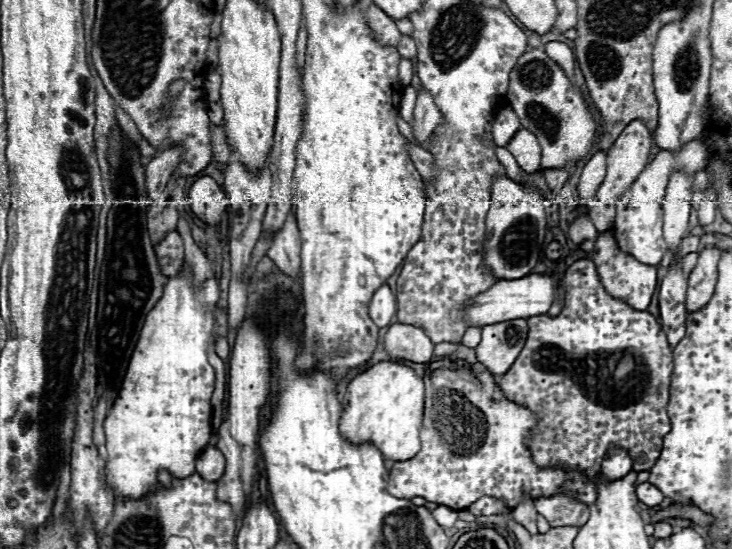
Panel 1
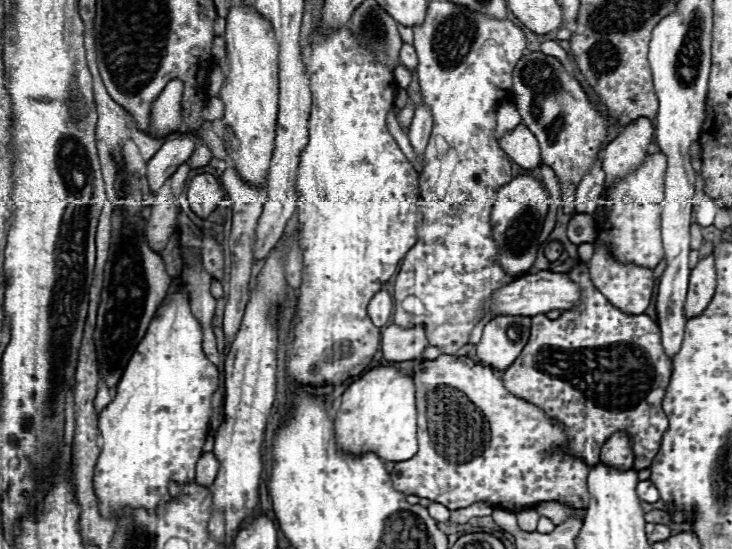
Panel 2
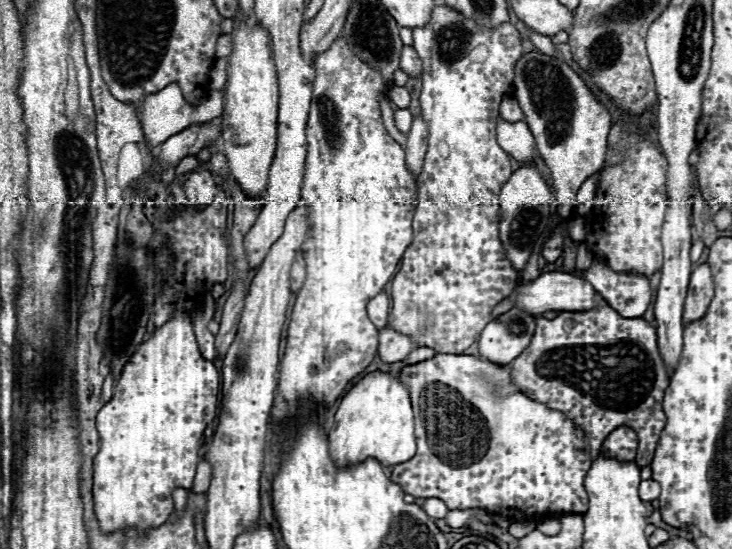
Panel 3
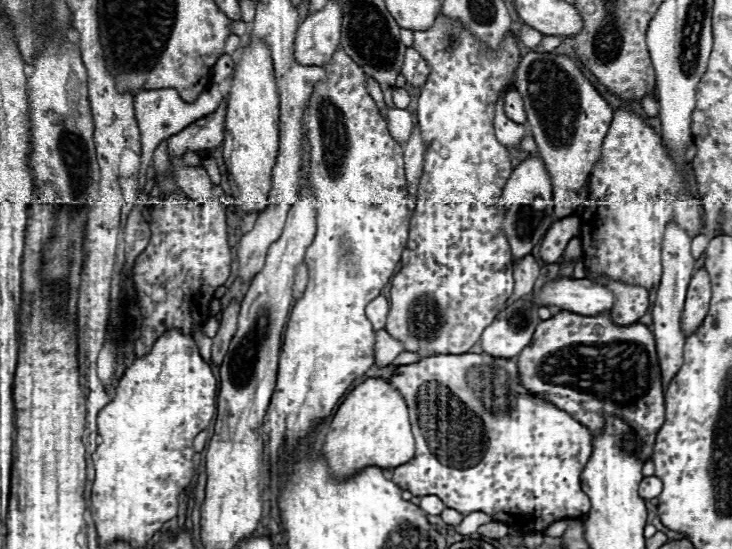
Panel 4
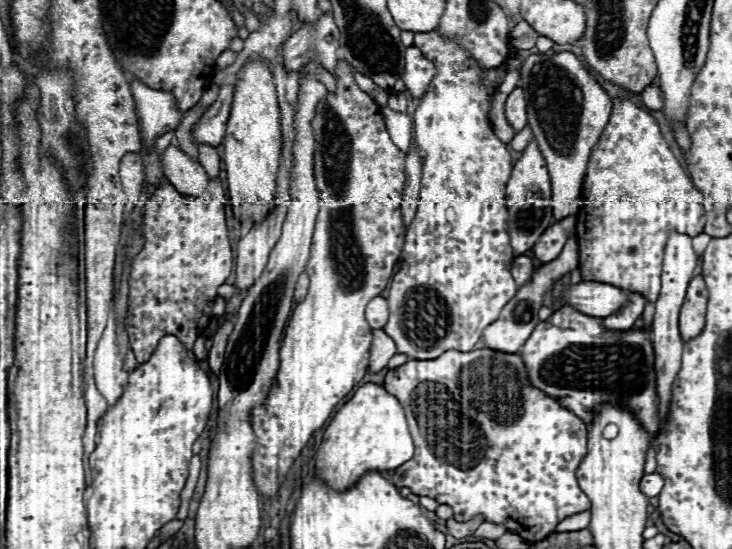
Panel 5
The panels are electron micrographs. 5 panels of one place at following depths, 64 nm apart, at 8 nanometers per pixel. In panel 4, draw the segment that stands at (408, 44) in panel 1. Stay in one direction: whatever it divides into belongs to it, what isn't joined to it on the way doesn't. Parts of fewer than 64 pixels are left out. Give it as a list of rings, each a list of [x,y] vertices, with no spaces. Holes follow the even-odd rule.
[[[406,48],[406,56],[404,56],[404,66],[402,66],[402,74],[406,76],[406,80],[412,86],[422,86],[426,82],[430,68],[426,66],[424,58],[414,50],[414,48]]]

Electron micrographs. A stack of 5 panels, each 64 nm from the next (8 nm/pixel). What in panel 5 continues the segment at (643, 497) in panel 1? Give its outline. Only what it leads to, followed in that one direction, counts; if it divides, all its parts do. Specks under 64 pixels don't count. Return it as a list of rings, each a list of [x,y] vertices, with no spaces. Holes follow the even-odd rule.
[[[646,474],[646,476],[642,478],[642,482],[640,482],[640,490],[642,490],[642,494],[648,496],[648,498],[658,496],[660,490],[662,490],[662,486],[664,486],[664,478],[662,478],[660,474]]]

